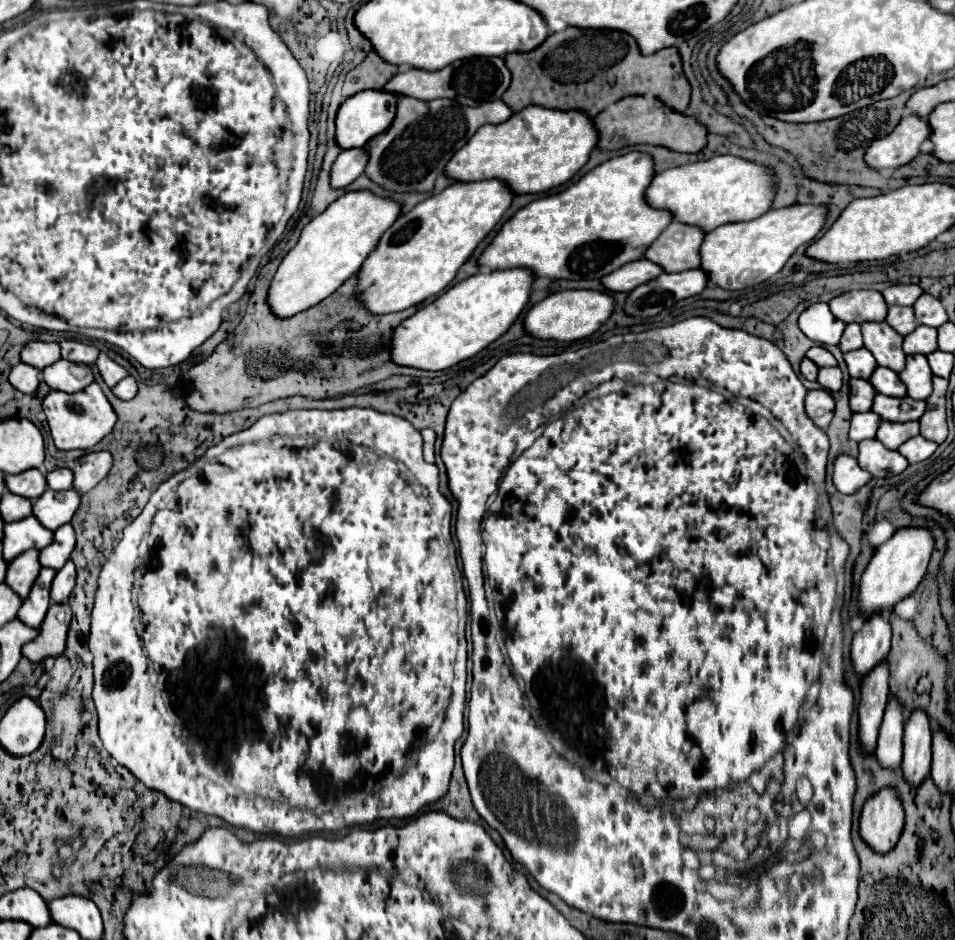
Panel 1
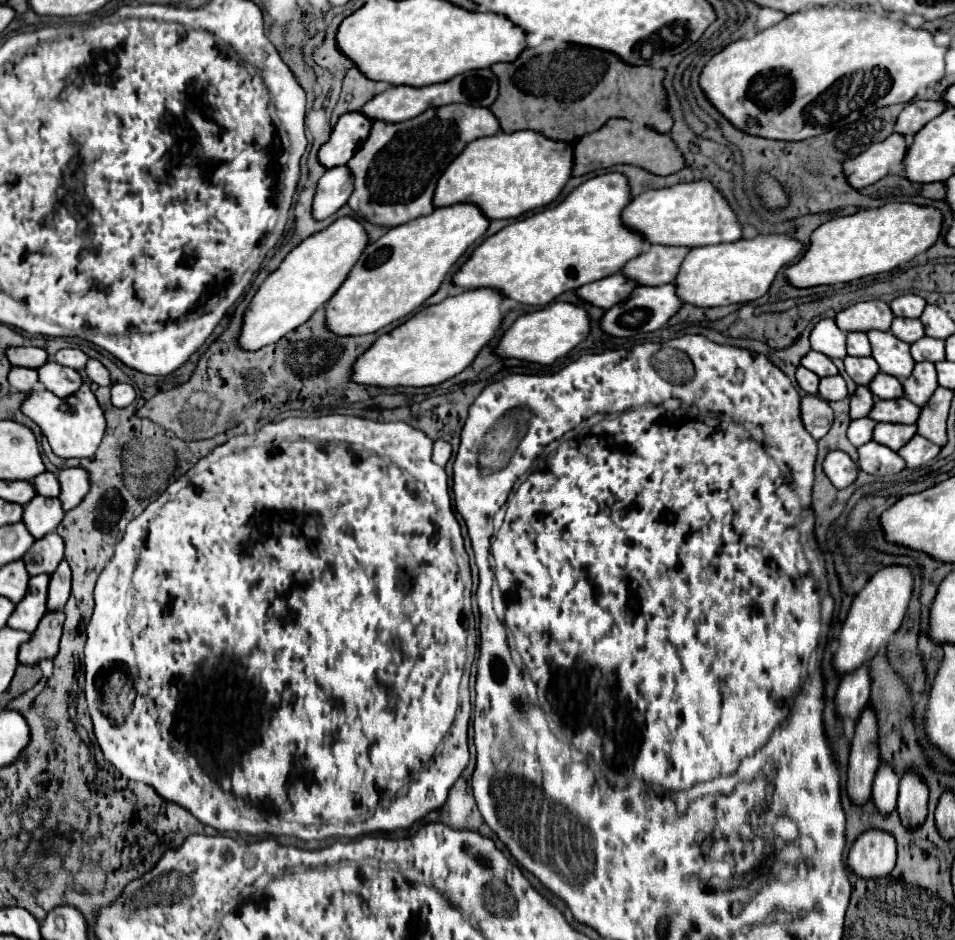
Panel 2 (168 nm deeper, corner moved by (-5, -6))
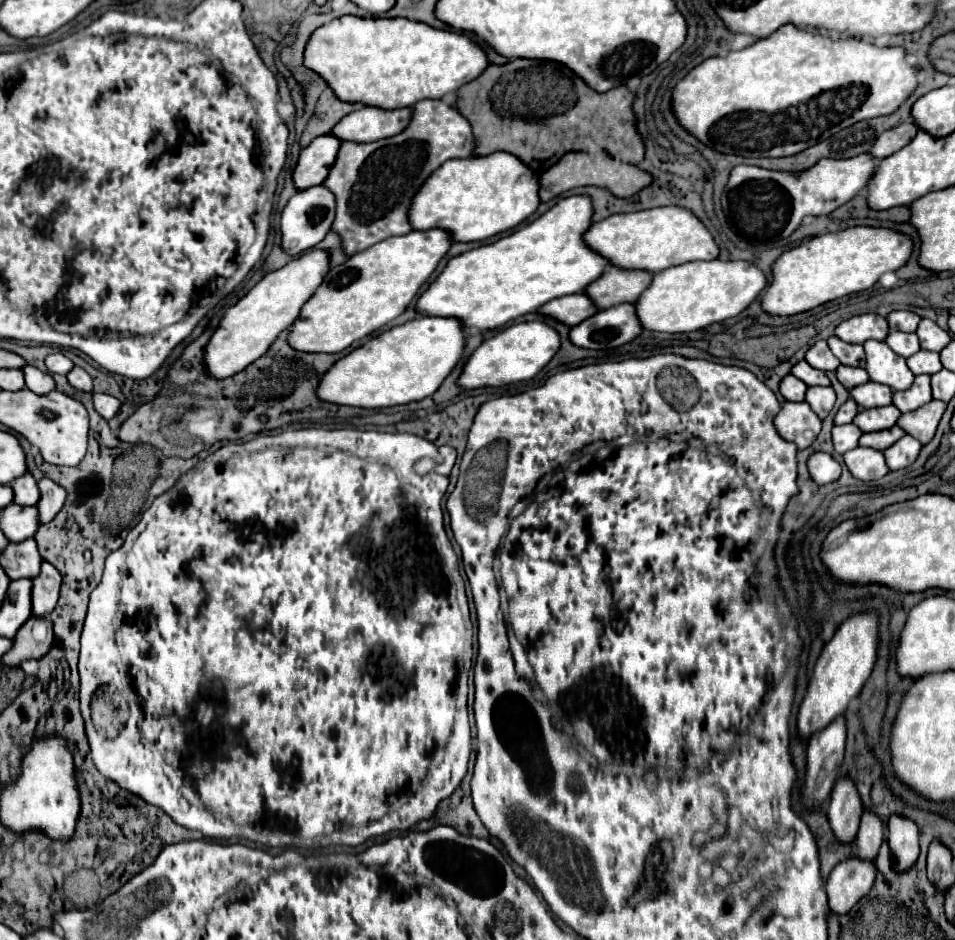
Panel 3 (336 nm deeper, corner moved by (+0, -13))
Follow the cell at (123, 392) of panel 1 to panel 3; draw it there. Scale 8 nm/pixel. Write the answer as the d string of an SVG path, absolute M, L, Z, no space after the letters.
M94 393L94 395L92 395L92 403L94 403L94 409L96 409L106 421L112 419L112 417L118 413L118 409L120 409L120 401L118 401L116 397L104 395L104 393Z

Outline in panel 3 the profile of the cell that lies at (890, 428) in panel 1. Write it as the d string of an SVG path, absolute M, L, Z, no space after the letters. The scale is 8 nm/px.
M894 425L894 427L890 427L890 429L884 429L884 431L864 433L864 435L860 437L860 447L872 447L872 449L884 451L886 447L894 445L902 435L904 435L904 431L902 431L898 425Z

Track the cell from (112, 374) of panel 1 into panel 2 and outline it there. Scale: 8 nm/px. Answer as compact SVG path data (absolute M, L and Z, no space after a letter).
M89 360L85 372L87 372L89 378L91 378L93 382L97 382L99 386L111 386L111 374L109 374L109 370L107 370L99 360Z

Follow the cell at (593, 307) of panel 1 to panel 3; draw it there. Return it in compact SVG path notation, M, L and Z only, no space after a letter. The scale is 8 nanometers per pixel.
M544 321L510 325L504 331L496 333L494 337L486 339L468 357L468 361L462 367L458 385L470 391L470 389L480 389L480 387L502 387L516 381L532 379L554 357L558 347L560 347L558 333L552 327L548 327Z

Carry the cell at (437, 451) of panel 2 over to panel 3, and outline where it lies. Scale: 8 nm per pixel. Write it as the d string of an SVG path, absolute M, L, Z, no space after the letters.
M440 447L440 463L436 467L436 473L450 475L454 463L456 463L456 449L454 447Z

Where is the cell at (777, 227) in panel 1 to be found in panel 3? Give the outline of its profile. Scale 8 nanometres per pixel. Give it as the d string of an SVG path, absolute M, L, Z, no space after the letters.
M694 261L694 263L684 263L678 267L664 269L656 275L652 275L652 281L644 293L634 303L638 321L642 329L654 331L654 333L690 333L704 329L712 323L722 323L730 317L736 317L740 311L744 311L756 297L758 293L766 287L766 277L764 273L748 263L748 261Z

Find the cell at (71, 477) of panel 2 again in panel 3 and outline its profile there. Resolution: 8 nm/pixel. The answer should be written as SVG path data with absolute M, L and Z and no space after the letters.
M46 477L38 481L38 489L40 489L40 501L36 503L36 509L40 511L40 523L50 523L56 517L56 513L62 509L66 493L60 485L56 485Z

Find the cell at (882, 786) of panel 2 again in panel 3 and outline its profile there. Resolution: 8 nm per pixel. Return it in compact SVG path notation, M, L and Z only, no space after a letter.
M866 811L862 815L860 829L856 835L856 845L858 845L856 855L860 855L862 859L876 859L876 851L880 849L880 843L884 839L884 831L886 825L880 821L880 817Z

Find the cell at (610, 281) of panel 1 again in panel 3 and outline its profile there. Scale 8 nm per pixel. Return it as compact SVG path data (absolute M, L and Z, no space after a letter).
M576 293L576 295L566 295L566 297L560 297L560 299L552 299L550 303L546 303L544 307L538 309L538 313L546 315L546 317L552 317L564 325L578 325L582 323L584 319L592 317L598 309L594 307L594 303L582 295L582 293Z

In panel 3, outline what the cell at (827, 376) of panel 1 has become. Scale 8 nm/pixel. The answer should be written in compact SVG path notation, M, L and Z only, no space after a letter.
M808 387L806 389L806 403L812 407L812 411L820 419L828 417L828 413L834 407L834 401L836 401L836 393L832 387Z

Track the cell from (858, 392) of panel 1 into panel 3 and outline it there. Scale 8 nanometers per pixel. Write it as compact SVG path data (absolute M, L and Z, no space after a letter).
M848 399L848 401L838 409L838 413L836 413L836 417L834 417L834 425L852 423L852 419L856 417L856 413L858 413L858 405L856 405L852 399Z

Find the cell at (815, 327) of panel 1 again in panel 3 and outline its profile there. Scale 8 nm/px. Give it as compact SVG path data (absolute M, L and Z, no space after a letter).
M818 341L814 347L810 347L806 353L806 361L812 367L818 367L820 371L836 371L836 367L840 365L840 361L832 355L826 341Z

